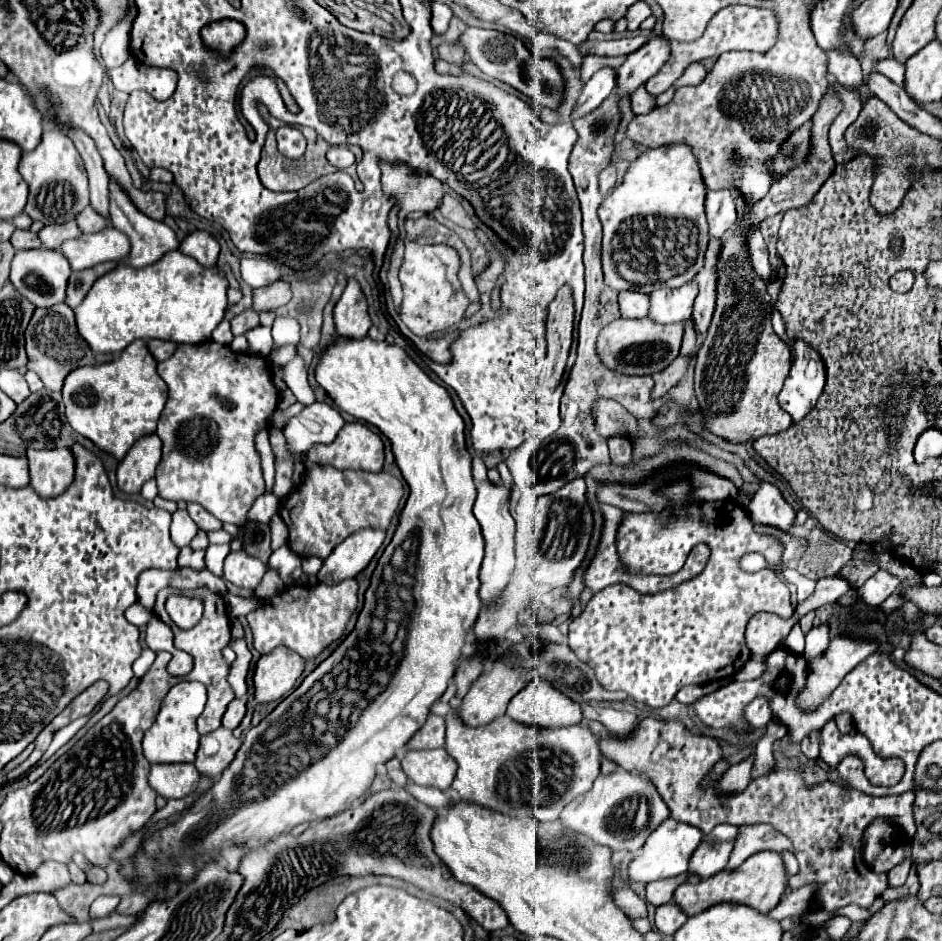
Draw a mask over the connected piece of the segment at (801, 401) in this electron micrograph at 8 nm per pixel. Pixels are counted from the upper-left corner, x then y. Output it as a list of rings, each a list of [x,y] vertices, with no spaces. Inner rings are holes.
[[[805,341],[793,345],[793,365],[779,393],[779,405],[797,423],[817,403],[825,385],[825,365],[817,351]]]

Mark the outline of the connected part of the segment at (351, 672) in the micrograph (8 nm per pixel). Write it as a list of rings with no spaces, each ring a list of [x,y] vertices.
[[[339,337],[339,341],[335,345],[327,347],[321,353],[319,365],[317,365],[317,371],[315,371],[315,379],[329,393],[329,397],[335,401],[335,405],[341,411],[345,411],[345,413],[349,413],[349,415],[353,415],[353,417],[357,417],[357,419],[361,419],[365,423],[375,425],[391,441],[397,467],[401,469],[403,479],[409,485],[407,503],[405,503],[405,507],[401,511],[395,535],[393,535],[391,543],[387,545],[387,549],[383,551],[383,557],[379,559],[377,569],[373,571],[371,587],[365,593],[365,605],[363,605],[363,609],[359,613],[355,631],[351,631],[343,639],[343,643],[329,655],[329,659],[325,659],[313,673],[309,673],[303,679],[303,683],[277,705],[277,709],[273,713],[269,713],[257,727],[251,727],[245,733],[243,745],[237,751],[235,761],[229,765],[229,769],[223,771],[223,775],[213,783],[213,787],[205,795],[201,795],[201,799],[187,813],[183,813],[181,817],[173,819],[171,825],[167,825],[165,829],[157,831],[145,843],[143,853],[137,855],[137,869],[135,869],[135,873],[141,877],[141,883],[137,885],[137,889],[141,889],[143,885],[149,885],[149,883],[155,883],[161,877],[165,877],[165,879],[177,877],[179,885],[191,881],[195,877],[197,869],[201,867],[201,863],[205,863],[207,859],[217,859],[219,857],[219,849],[221,849],[221,845],[227,839],[233,839],[237,843],[249,843],[251,839],[265,843],[265,841],[275,839],[277,835],[281,835],[289,827],[295,827],[295,825],[305,823],[305,821],[321,821],[325,817],[331,817],[331,815],[337,815],[337,813],[349,809],[355,803],[355,799],[359,799],[367,791],[367,787],[373,783],[375,765],[377,763],[387,763],[391,757],[395,757],[399,753],[399,749],[403,749],[403,745],[415,735],[415,731],[421,729],[421,725],[425,723],[425,719],[429,715],[431,705],[445,693],[445,689],[447,689],[447,685],[449,685],[449,681],[451,681],[451,677],[455,673],[455,665],[453,663],[461,657],[461,647],[465,645],[465,637],[467,637],[469,629],[473,627],[473,623],[477,619],[477,613],[479,613],[479,607],[481,607],[481,599],[479,599],[479,569],[481,569],[481,561],[485,557],[485,541],[483,541],[483,535],[481,535],[481,527],[477,525],[477,519],[473,517],[473,503],[475,503],[477,489],[475,489],[475,483],[473,483],[473,477],[471,477],[471,455],[469,455],[469,451],[465,447],[465,435],[463,435],[465,423],[463,423],[461,415],[455,411],[453,401],[451,401],[449,393],[445,391],[445,387],[441,387],[435,381],[431,381],[429,375],[419,365],[415,365],[413,359],[401,347],[389,345],[385,341],[377,343],[377,341],[369,339],[369,337],[365,337],[361,341],[351,341],[351,339]]]

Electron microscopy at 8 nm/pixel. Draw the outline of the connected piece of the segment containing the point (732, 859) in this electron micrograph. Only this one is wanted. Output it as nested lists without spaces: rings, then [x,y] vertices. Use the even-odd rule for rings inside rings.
[[[771,825],[739,827],[737,841],[733,843],[733,853],[729,855],[729,861],[727,861],[727,869],[739,867],[747,857],[763,849],[783,851],[783,849],[793,849],[793,847],[791,847],[791,841],[787,841],[787,837],[777,833]]]

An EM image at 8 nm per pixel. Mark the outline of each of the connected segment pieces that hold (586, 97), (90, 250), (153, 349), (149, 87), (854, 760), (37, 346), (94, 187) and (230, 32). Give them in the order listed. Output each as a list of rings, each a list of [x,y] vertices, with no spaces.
[[[601,67],[585,85],[577,105],[575,105],[575,113],[573,117],[581,117],[589,111],[593,111],[595,107],[601,105],[601,101],[615,91],[617,85],[617,71],[613,67]]]
[[[107,227],[89,237],[69,239],[59,251],[69,259],[73,271],[81,271],[105,261],[123,259],[129,253],[129,239],[115,227]]]
[[[151,339],[151,341],[147,341],[147,349],[157,361],[165,361],[167,357],[173,355],[175,343],[171,343],[171,341],[153,341]]]
[[[129,53],[127,61],[115,69],[111,69],[111,81],[115,89],[131,93],[135,89],[151,93],[157,101],[169,99],[175,89],[177,89],[177,73],[173,69],[159,69],[159,67],[149,67],[145,63],[137,63],[133,55]]]
[[[853,755],[847,756],[841,761],[841,765],[837,767],[837,775],[845,783],[847,789],[861,791],[861,789],[873,789],[875,787],[867,781],[867,777],[861,769],[861,760]]]
[[[59,303],[51,309],[35,309],[25,331],[25,341],[27,341],[27,357],[29,357],[27,369],[35,371],[49,391],[61,391],[63,379],[73,369],[83,365],[95,365],[95,357],[89,345],[77,333],[73,311],[65,303]]]
[[[71,129],[67,133],[77,151],[81,153],[85,161],[85,169],[89,175],[89,191],[91,191],[91,207],[101,213],[101,217],[109,219],[109,175],[103,169],[103,161],[99,151],[95,149],[95,143],[89,141],[89,137],[77,129]]]
[[[235,19],[215,21],[213,25],[205,25],[201,37],[207,49],[213,49],[219,55],[229,55],[245,39],[245,27]]]

